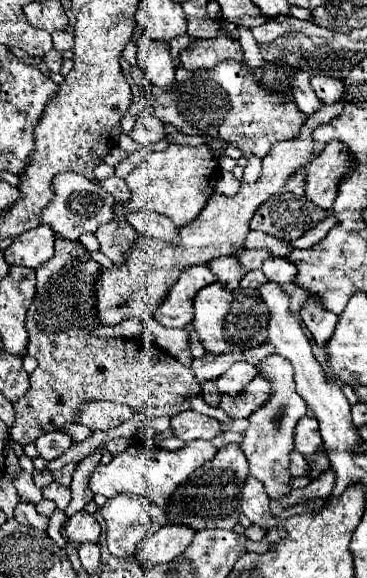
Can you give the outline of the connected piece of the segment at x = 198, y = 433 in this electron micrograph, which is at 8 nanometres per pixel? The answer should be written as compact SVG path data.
M181 411L171 419L171 429L183 441L195 439L211 441L215 435L221 433L221 423L195 411Z

